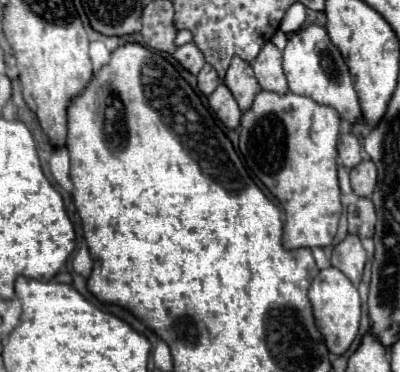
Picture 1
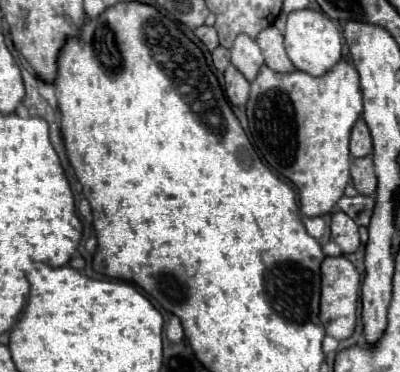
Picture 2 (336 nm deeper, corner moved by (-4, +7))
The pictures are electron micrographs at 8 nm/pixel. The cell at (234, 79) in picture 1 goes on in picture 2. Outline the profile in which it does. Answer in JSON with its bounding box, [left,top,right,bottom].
[232,35,264,81]

